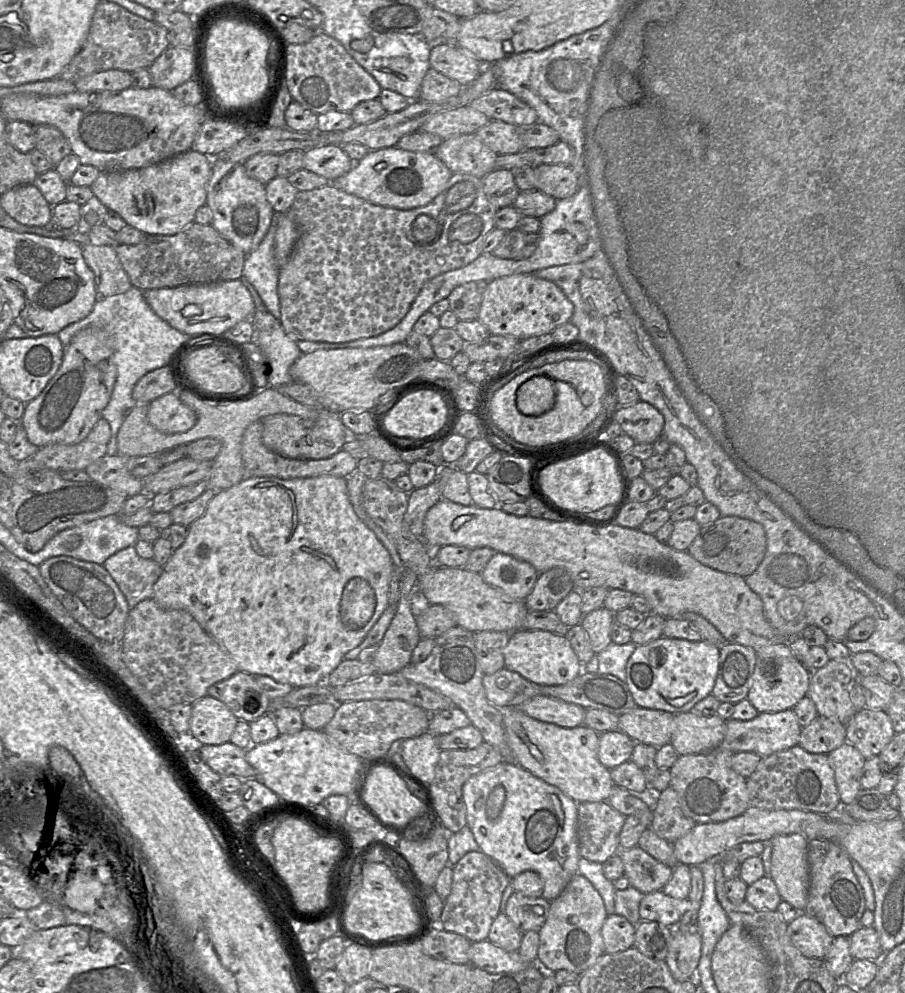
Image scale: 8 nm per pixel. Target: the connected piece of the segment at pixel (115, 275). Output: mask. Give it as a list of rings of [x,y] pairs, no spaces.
[[[83,243],[83,257],[95,275],[98,298],[123,294],[132,287],[115,247]]]

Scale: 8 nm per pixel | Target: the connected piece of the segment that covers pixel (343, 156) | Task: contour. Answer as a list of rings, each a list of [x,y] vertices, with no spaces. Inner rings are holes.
[[[324,144],[304,152],[303,168],[326,179],[335,180],[354,166],[341,145]]]

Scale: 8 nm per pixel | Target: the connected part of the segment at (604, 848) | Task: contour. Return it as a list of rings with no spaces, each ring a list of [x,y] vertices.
[[[607,801],[578,803],[577,835],[580,856],[604,863],[619,853],[619,838],[626,816]]]

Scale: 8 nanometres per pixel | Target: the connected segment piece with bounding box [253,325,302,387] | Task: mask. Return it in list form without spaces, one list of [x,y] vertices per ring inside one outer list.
[[[282,325],[273,330],[256,330],[256,343],[269,363],[268,387],[279,387],[292,382],[290,368],[302,355],[297,341],[288,336]]]

